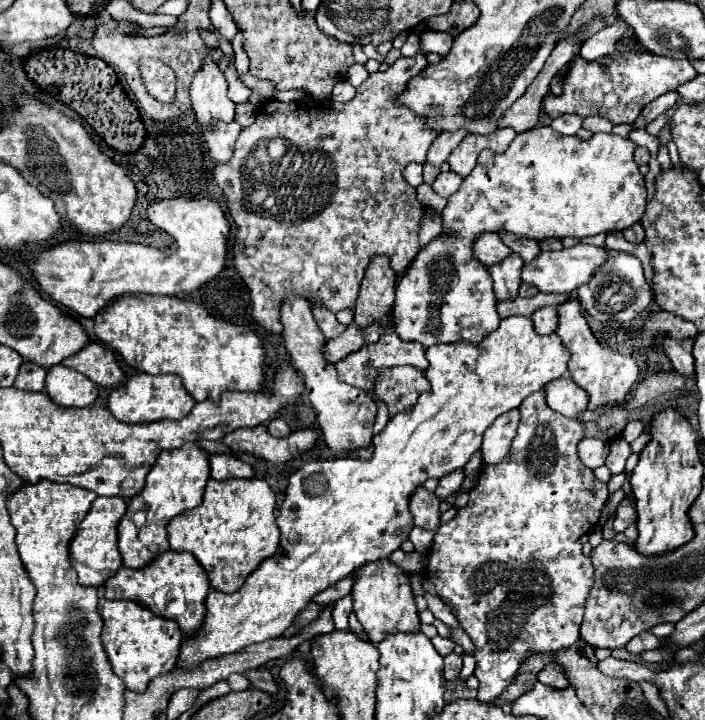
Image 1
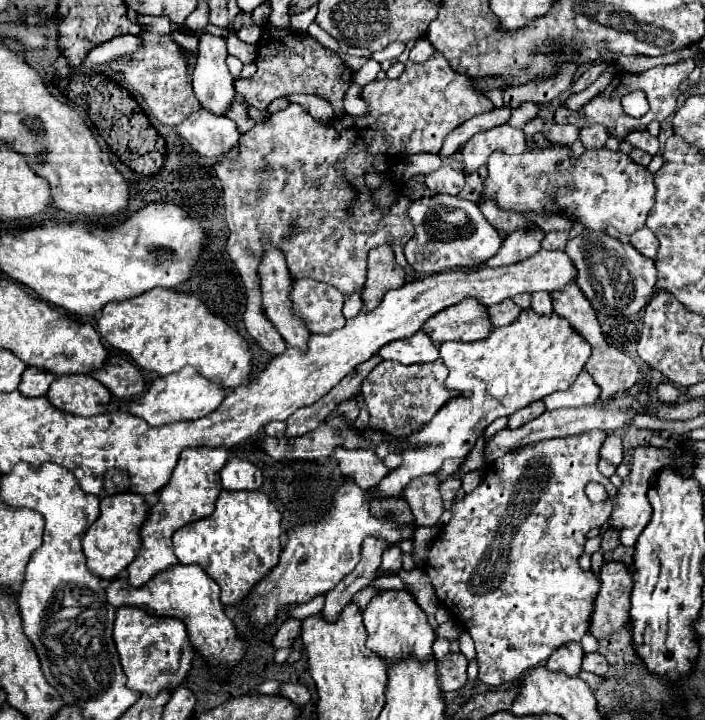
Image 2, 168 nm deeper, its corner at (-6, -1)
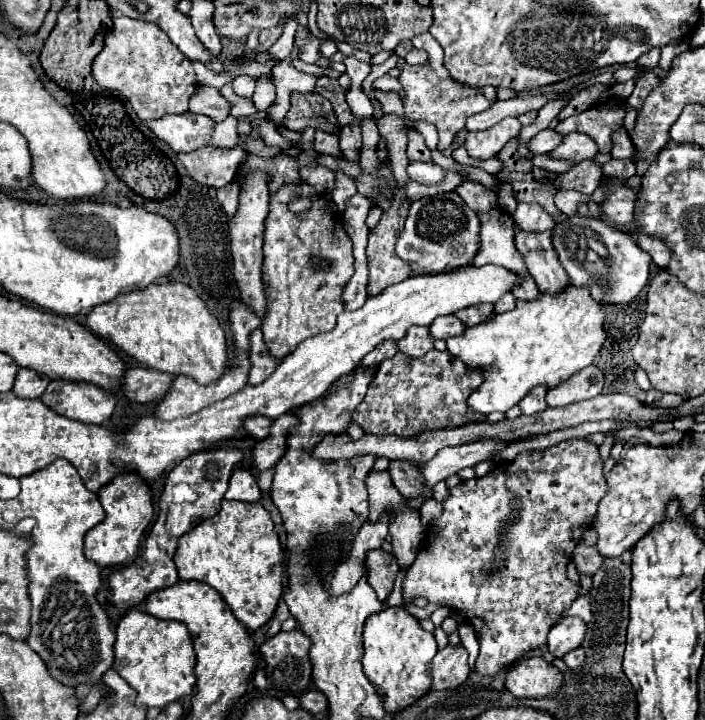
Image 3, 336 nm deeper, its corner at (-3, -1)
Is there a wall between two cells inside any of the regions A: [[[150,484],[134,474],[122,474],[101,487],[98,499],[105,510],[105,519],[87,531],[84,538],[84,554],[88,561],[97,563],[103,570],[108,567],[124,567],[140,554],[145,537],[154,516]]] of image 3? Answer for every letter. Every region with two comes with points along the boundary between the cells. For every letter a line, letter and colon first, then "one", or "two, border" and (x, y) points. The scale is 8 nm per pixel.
A: one

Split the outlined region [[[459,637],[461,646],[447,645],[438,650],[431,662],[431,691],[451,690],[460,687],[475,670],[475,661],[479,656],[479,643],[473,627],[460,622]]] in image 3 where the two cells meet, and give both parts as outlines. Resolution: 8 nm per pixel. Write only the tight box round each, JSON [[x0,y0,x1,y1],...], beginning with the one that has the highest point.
[[458,621,480,672],[431,645,471,691]]

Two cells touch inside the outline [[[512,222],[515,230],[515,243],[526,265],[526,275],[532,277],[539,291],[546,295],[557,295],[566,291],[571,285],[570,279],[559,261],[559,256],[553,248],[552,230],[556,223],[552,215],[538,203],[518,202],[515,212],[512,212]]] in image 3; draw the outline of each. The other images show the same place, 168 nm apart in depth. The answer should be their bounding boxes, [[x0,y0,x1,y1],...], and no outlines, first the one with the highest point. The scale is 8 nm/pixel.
[[512,202,556,234],[515,230,571,295]]

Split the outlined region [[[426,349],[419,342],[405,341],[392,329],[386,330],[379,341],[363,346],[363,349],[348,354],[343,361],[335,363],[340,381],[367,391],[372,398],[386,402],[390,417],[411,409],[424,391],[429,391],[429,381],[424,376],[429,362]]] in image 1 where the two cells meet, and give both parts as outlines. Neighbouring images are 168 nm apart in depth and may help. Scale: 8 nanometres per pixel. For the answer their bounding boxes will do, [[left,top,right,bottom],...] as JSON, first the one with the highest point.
[[334,329,429,391],[367,365,429,417]]

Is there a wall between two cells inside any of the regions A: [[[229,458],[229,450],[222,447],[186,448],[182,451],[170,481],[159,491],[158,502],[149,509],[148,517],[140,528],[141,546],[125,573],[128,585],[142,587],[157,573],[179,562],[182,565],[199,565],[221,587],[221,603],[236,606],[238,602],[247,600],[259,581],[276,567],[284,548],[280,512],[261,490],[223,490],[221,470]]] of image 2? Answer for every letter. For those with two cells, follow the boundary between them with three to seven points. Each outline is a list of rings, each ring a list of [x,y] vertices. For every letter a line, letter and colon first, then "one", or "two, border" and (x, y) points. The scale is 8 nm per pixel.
A: two, border (222, 489), (211, 513), (181, 526), (171, 536), (172, 550), (178, 562)

